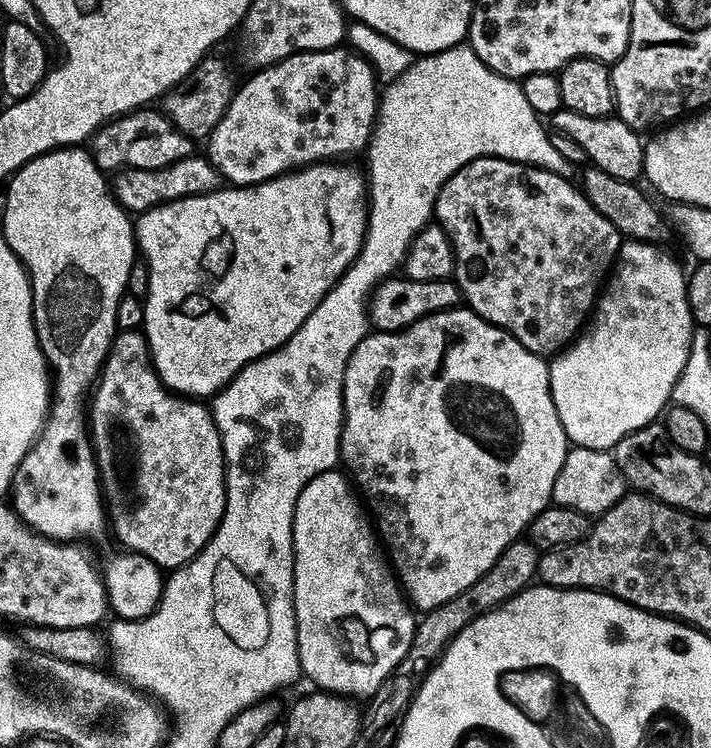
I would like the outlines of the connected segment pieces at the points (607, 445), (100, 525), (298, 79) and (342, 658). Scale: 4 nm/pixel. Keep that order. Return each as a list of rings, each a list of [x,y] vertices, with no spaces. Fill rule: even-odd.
[[[628,242],[621,247],[614,275],[607,281],[606,291],[594,309],[596,321],[592,329],[590,324],[575,343],[551,361],[548,378],[552,401],[569,441],[577,448],[607,452],[615,449],[632,432],[655,425],[688,363],[694,321],[688,309],[687,295],[681,291],[685,287],[686,276],[680,273],[679,266],[666,253],[658,249],[655,243]]]
[[[79,147],[62,148],[54,152],[48,152],[44,156],[39,156],[36,160],[21,168],[15,176],[11,177],[8,188],[8,201],[4,208],[4,228],[2,235],[14,250],[14,254],[24,263],[28,270],[28,278],[32,282],[32,316],[36,319],[36,336],[40,340],[40,349],[48,359],[49,369],[54,373],[54,403],[50,408],[50,415],[44,430],[40,434],[39,440],[32,445],[32,451],[26,454],[26,458],[20,463],[20,468],[16,472],[16,477],[12,483],[10,493],[11,503],[16,512],[29,528],[39,532],[42,536],[49,536],[51,540],[57,542],[80,542],[83,536],[100,536],[109,527],[109,518],[106,511],[104,493],[102,491],[102,477],[100,466],[96,462],[96,453],[94,445],[90,439],[90,428],[86,423],[84,425],[84,412],[86,416],[86,405],[97,387],[97,381],[104,370],[104,364],[107,362],[108,355],[111,352],[112,341],[116,339],[118,329],[116,319],[118,318],[118,306],[122,298],[129,291],[128,283],[132,280],[132,267],[138,264],[138,245],[136,242],[136,229],[131,215],[116,199],[113,189],[110,187],[110,180],[105,173],[101,172],[100,167],[92,161],[91,155]]]
[[[343,47],[332,49],[331,52],[304,52],[301,56],[292,56],[280,64],[274,64],[255,73],[256,76],[248,85],[241,87],[232,99],[232,104],[228,108],[225,117],[222,118],[220,125],[212,132],[207,141],[208,151],[206,156],[211,161],[213,167],[217,169],[221,177],[229,185],[238,188],[252,188],[256,184],[264,184],[268,180],[273,180],[284,175],[285,172],[295,172],[298,168],[307,168],[309,164],[319,164],[321,162],[339,161],[339,156],[352,156],[355,152],[363,153],[371,145],[372,133],[376,126],[378,115],[378,79],[373,67],[363,58],[352,50]]]
[[[332,469],[315,476],[299,496],[295,510],[292,533],[300,668],[319,691],[345,699],[369,700],[409,653],[418,620],[414,618],[415,613],[405,600],[399,581],[385,558],[375,529],[366,526],[365,513],[351,481],[345,473],[339,472]]]

